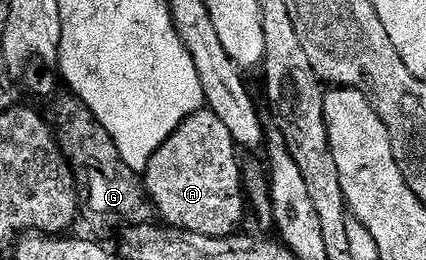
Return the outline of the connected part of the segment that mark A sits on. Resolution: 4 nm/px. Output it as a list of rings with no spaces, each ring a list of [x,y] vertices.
[[[207,109],[195,111],[170,138],[161,145],[150,157],[148,167],[142,173],[144,187],[148,191],[148,197],[157,216],[161,215],[163,222],[169,227],[181,227],[184,231],[202,233],[210,237],[226,239],[229,235],[235,235],[241,230],[240,222],[244,219],[244,207],[246,211],[246,192],[242,178],[242,159],[236,156],[238,145],[222,125],[222,120]]]

